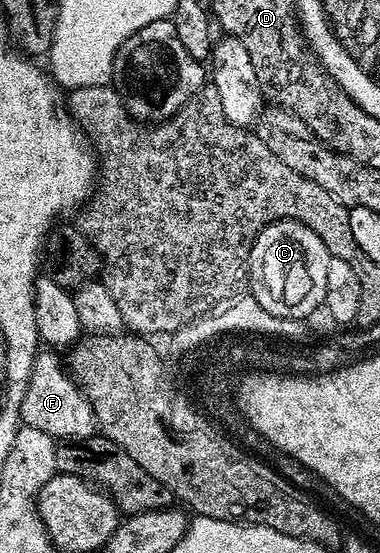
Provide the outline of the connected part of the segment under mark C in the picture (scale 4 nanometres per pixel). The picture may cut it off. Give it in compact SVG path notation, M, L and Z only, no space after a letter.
M275 220L273 224L267 224L256 236L252 243L250 258L248 259L248 288L250 294L266 310L275 316L281 316L284 320L303 321L304 316L311 312L320 312L326 298L326 262L329 255L322 238L314 234L304 224L297 220Z

